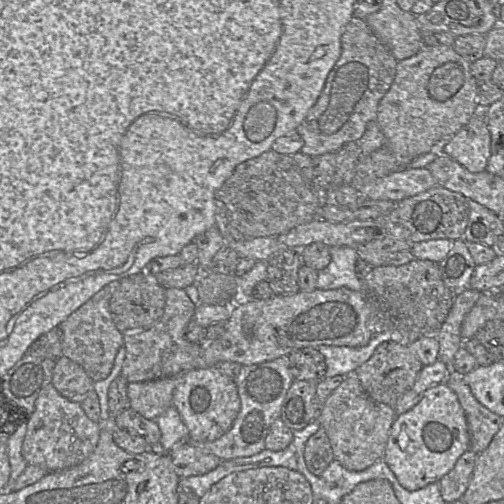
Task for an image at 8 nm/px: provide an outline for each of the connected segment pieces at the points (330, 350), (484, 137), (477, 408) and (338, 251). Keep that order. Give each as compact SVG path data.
M387 329L375 335L367 345L362 347L316 346L326 361L325 377L354 374L355 370L366 362L379 344L386 340L397 343L406 342L404 334L397 329Z
M482 111L473 116L438 149L471 173L486 171L491 155L491 135Z
M452 371L446 381L457 395L464 410L469 431L469 449L476 454L484 451L502 425L502 417L483 406L472 394L465 374Z
M348 246L331 247L331 262L318 272L317 289L330 290L349 288L363 291L363 281L355 274L358 254L355 248Z

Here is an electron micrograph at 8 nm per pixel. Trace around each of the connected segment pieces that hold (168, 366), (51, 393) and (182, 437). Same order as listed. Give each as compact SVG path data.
M166 289L165 311L153 327L139 332L123 333L126 356L121 376L129 383L146 382L180 375L191 369L201 354L204 345L197 345L185 339L185 328L194 319L196 306L184 289Z
M50 383L35 401L32 414L25 420L27 432L22 444L22 455L27 464L37 465L49 472L80 464L95 450L102 422L90 420L81 405L63 397Z
M173 405L154 421L161 431L158 450L169 453L175 446L190 442L189 430Z

